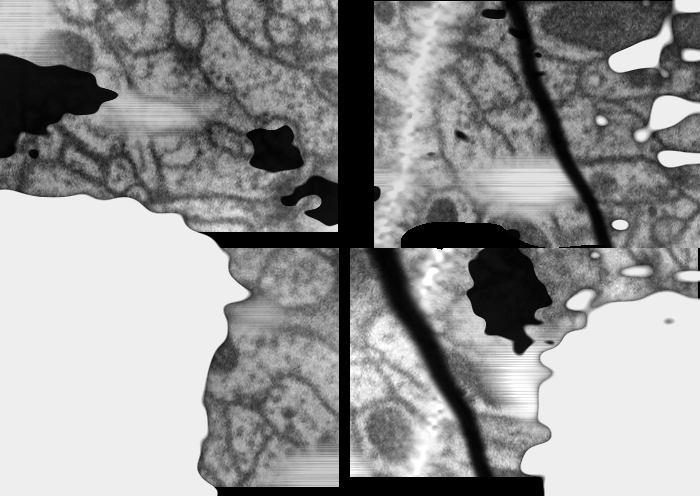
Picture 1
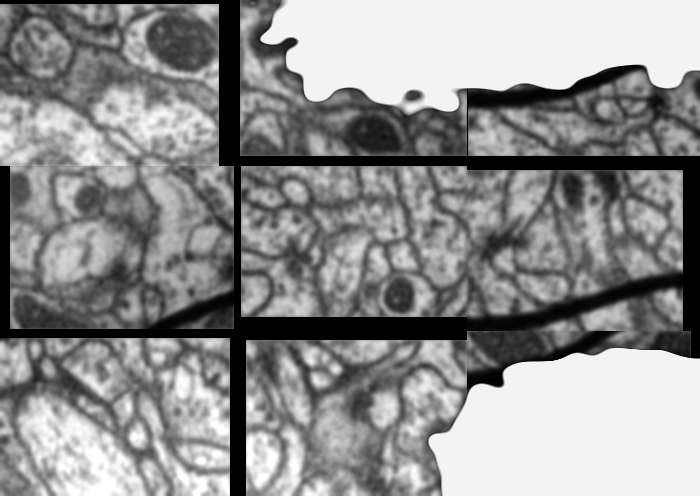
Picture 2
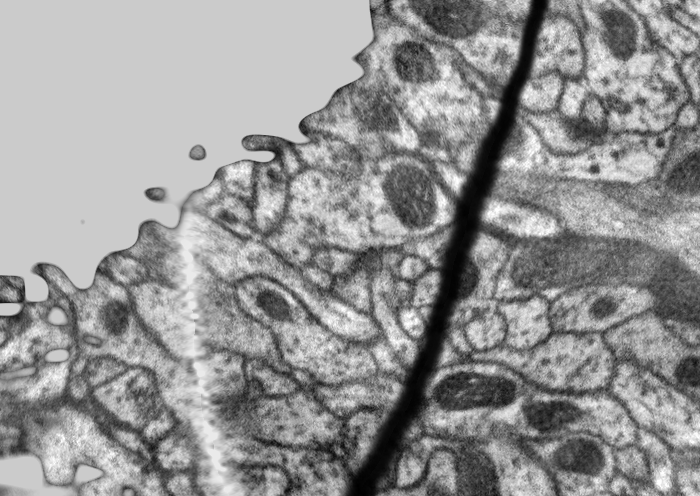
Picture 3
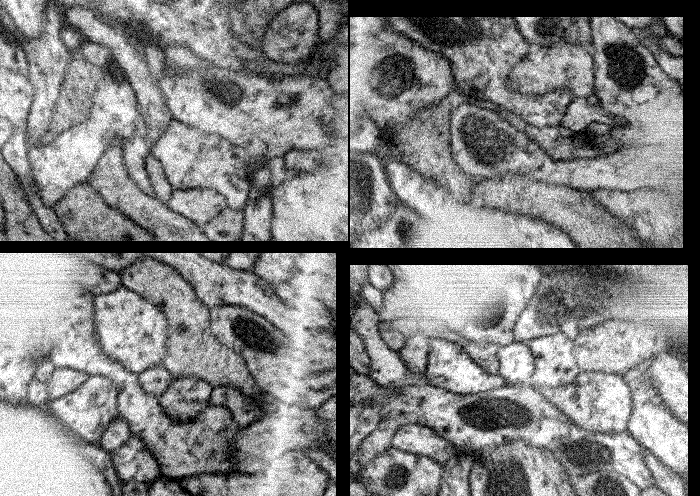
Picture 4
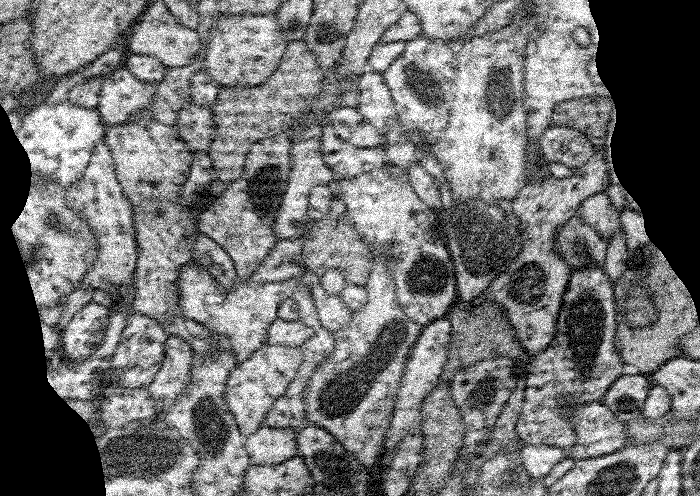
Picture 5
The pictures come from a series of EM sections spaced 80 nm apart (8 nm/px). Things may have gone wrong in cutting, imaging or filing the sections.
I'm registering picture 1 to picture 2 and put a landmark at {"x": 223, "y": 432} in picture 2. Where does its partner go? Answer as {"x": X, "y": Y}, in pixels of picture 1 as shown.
{"x": 239, "y": 185}

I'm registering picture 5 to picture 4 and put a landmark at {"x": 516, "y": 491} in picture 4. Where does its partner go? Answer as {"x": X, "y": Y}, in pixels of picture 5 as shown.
{"x": 139, "y": 458}

